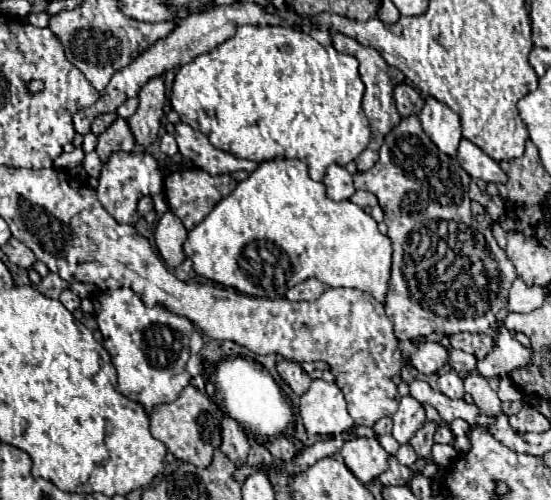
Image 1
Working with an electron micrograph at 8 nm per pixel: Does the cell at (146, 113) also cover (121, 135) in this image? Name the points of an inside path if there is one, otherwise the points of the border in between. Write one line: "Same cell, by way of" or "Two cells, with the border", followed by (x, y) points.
Two cells, with the border (127, 119), (127, 122), (129, 123), (131, 132), (133, 133), (136, 142)

